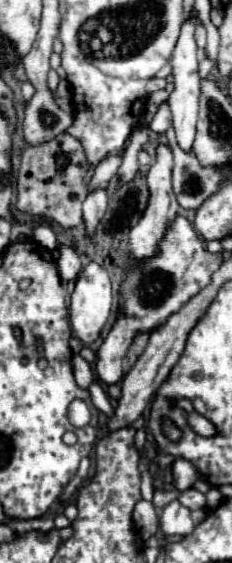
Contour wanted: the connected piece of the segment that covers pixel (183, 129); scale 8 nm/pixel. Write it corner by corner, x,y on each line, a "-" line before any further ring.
190,16
184,20
182,24
182,32
178,38
178,44
172,52
172,76
174,76
174,90
168,98
168,106
172,110
172,118
174,118
174,130
176,130
176,140
184,150
192,150
192,142
194,142
194,134
196,134
196,118
198,118
198,60
196,60
196,38
194,38
194,30
198,26
198,16

